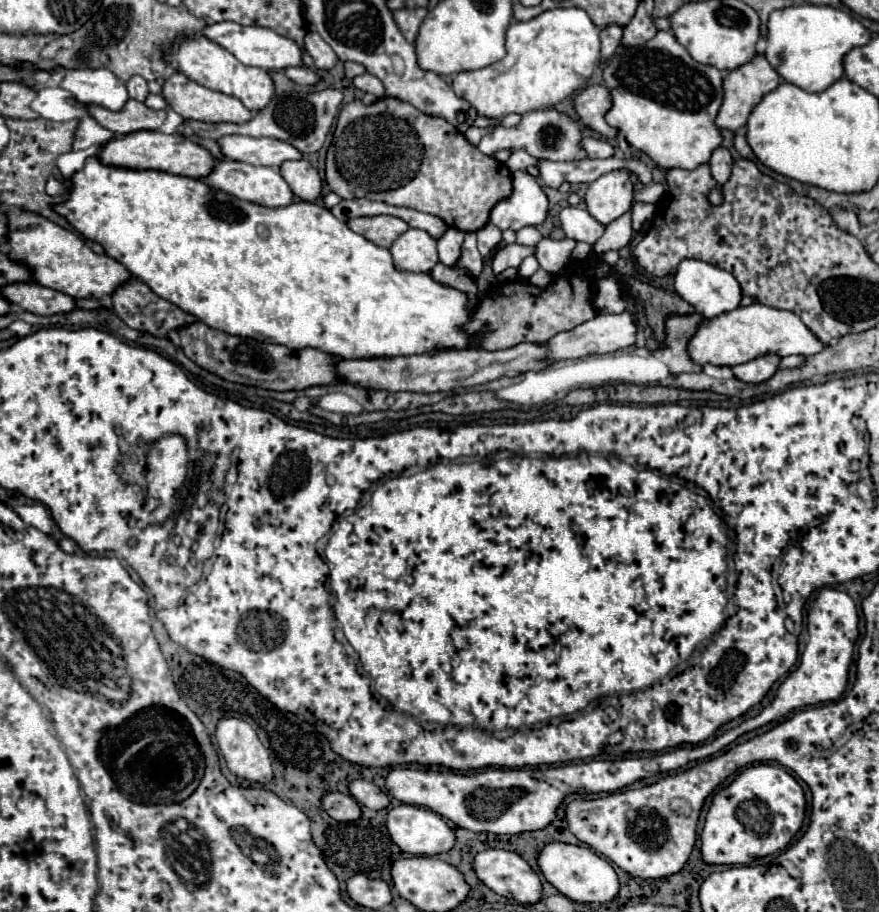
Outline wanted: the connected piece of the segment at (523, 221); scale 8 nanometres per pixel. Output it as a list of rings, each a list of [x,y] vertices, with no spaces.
[[[516,170],[512,194],[498,202],[490,222],[500,230],[518,232],[524,226],[540,226],[548,214],[548,198],[538,180],[526,170]]]

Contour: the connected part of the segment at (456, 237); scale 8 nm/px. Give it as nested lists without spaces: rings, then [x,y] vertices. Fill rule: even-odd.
[[[448,228],[446,234],[438,240],[438,256],[444,266],[456,268],[462,256],[462,242],[464,242],[464,232],[456,228]]]

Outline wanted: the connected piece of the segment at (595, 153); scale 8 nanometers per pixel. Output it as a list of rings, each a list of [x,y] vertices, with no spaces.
[[[582,138],[580,146],[586,150],[588,158],[610,158],[610,156],[614,156],[614,152],[616,152],[616,150],[614,150],[606,140],[602,140],[602,138]]]

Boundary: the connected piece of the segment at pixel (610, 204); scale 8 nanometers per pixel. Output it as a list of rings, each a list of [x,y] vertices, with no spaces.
[[[614,170],[600,176],[586,190],[586,210],[600,222],[610,224],[632,210],[630,172]]]

